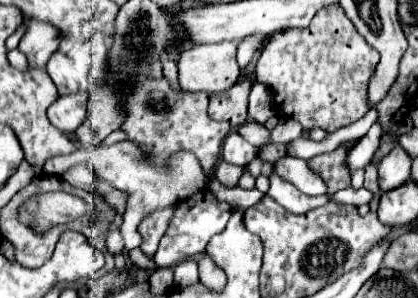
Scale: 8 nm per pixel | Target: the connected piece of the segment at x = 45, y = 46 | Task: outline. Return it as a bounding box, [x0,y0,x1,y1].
[18,20,60,70]

